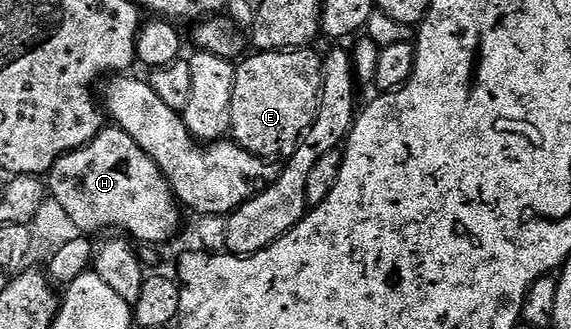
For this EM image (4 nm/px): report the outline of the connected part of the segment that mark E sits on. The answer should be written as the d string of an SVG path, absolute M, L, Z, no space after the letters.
M306 47L279 49L275 53L257 51L254 57L246 56L236 66L229 133L239 147L266 159L288 159L294 153L313 125L321 98L322 54L315 50Z

